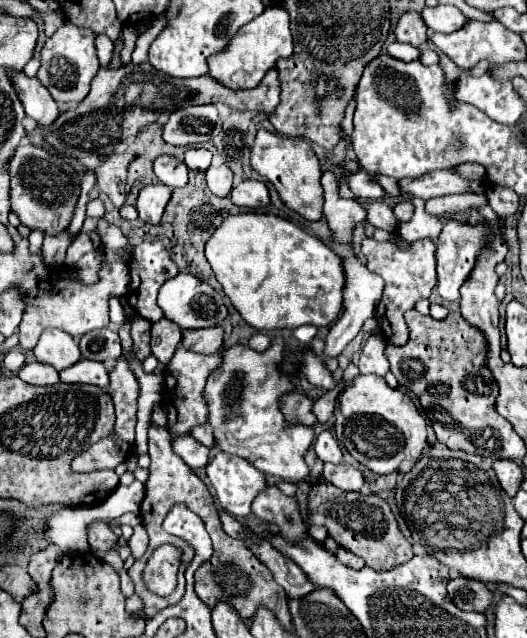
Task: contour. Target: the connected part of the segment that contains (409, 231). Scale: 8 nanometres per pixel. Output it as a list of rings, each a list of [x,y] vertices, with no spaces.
[[[412,198],[412,204],[414,204],[414,218],[410,218],[410,222],[406,224],[398,224],[398,234],[406,240],[406,242],[416,242],[416,240],[422,240],[422,238],[438,238],[440,236],[440,230],[442,230],[442,222],[430,214],[426,214],[424,210],[424,200],[418,200],[418,198]]]

